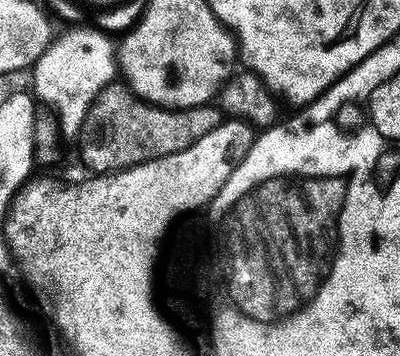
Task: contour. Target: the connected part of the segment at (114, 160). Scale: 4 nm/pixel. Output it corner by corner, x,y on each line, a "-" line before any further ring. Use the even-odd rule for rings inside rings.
123,83
107,84
92,100
78,133
80,156
93,173
116,172
159,156
169,150
184,148
193,144
202,134
206,134
218,123
215,107
182,108
169,110
158,108
140,100
128,91

